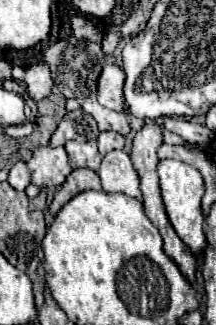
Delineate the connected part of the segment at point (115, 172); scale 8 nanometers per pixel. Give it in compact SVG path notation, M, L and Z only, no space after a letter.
M110 151L108 155L104 155L98 175L106 193L124 193L136 199L142 197L138 173L134 171L130 155L126 151Z

